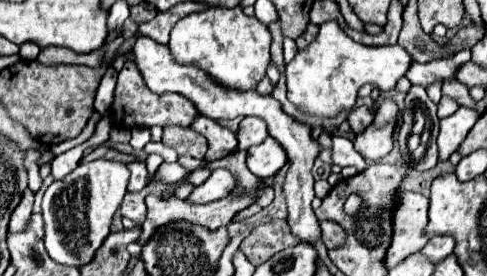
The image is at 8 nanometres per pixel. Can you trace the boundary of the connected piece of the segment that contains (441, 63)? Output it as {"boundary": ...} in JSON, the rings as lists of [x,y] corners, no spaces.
{"boundary":[[[462,50],[456,53],[451,59],[433,60],[428,63],[414,62],[408,72],[408,80],[412,84],[420,84],[428,88],[434,82],[446,82],[456,80],[456,72],[459,67],[471,60],[471,50]]]}

